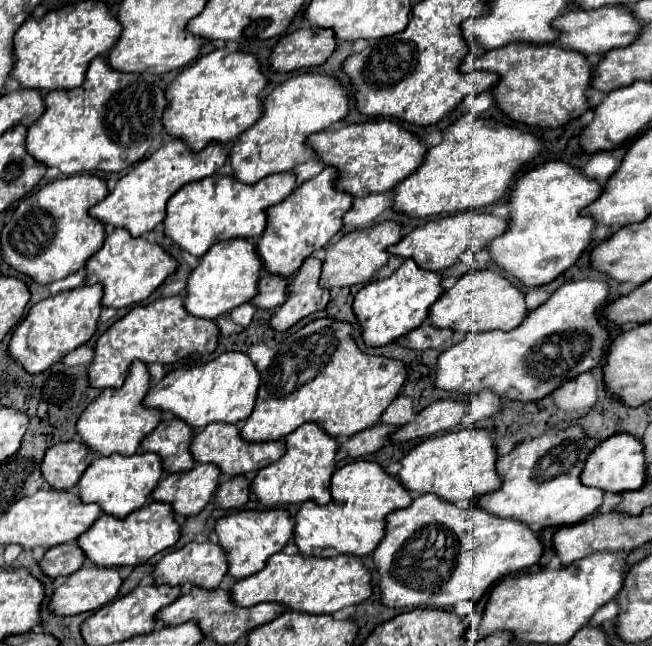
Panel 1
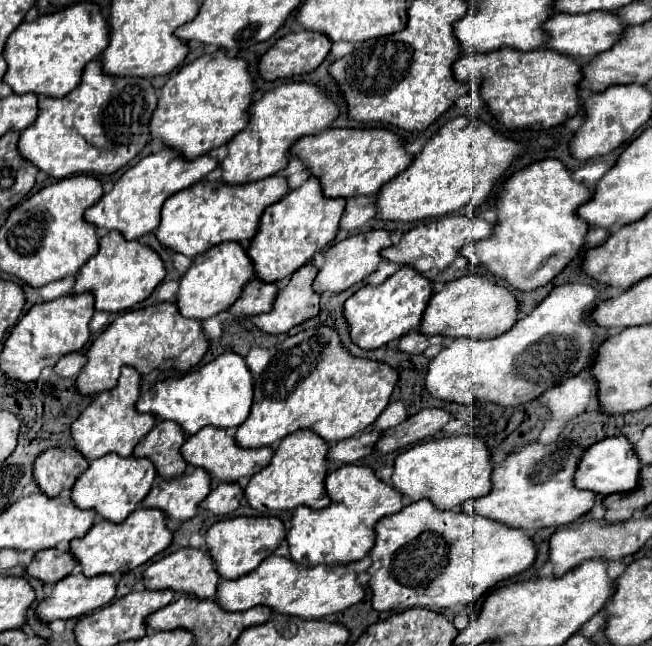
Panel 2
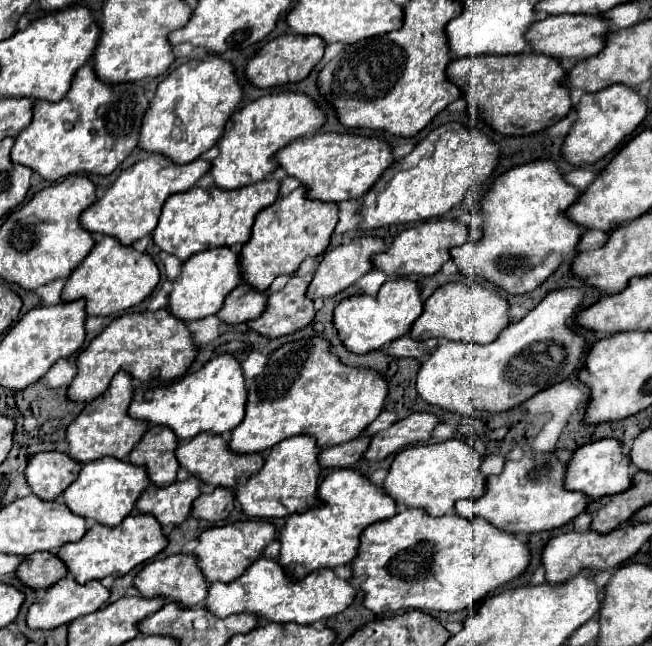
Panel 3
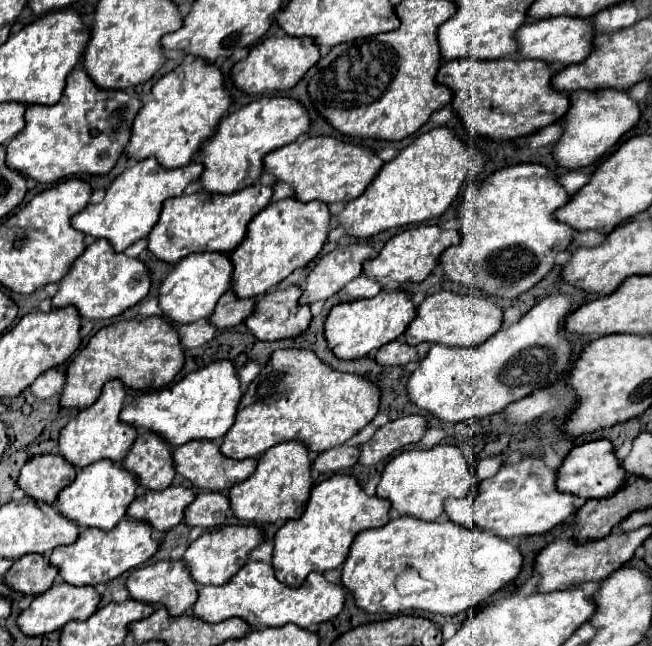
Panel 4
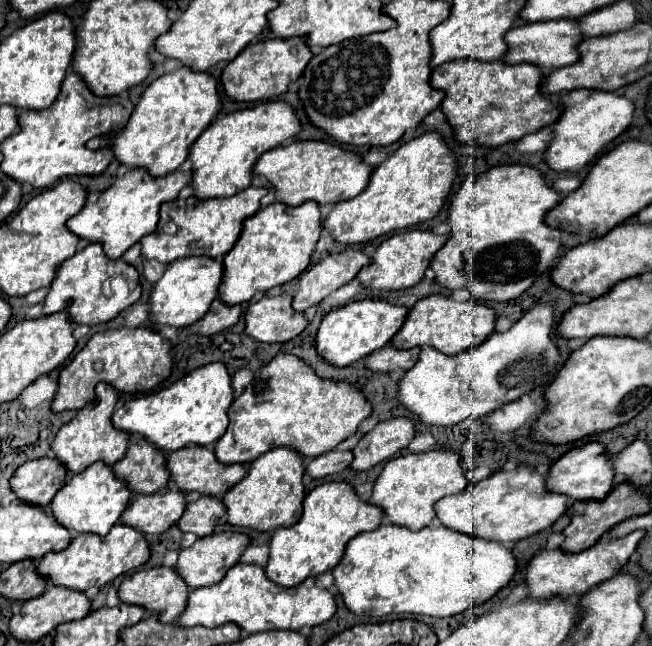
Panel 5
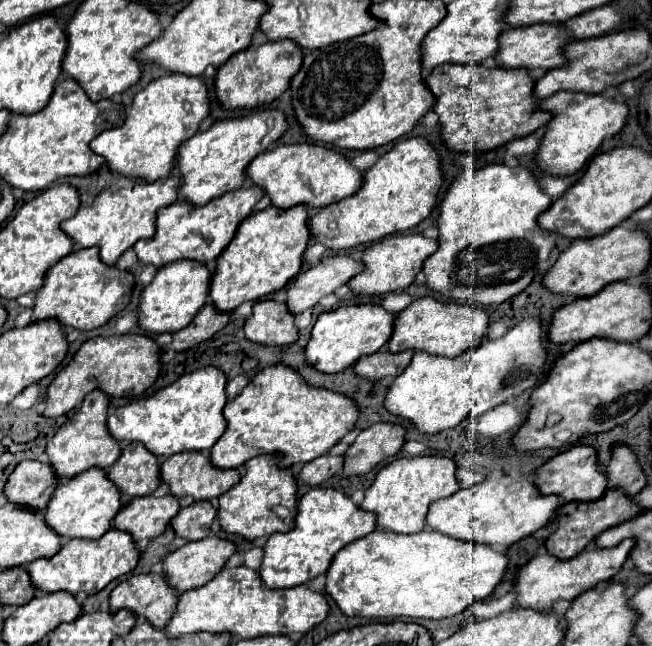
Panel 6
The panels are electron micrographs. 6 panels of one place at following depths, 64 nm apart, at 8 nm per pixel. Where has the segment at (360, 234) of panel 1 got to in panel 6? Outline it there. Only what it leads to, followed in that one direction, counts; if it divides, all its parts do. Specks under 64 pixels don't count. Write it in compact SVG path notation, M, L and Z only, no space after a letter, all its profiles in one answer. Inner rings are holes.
M350 256L324 258L310 270L296 274L294 282L288 286L288 312L298 314L306 308L314 308L320 298L346 284L358 272L362 272L362 262L354 262Z

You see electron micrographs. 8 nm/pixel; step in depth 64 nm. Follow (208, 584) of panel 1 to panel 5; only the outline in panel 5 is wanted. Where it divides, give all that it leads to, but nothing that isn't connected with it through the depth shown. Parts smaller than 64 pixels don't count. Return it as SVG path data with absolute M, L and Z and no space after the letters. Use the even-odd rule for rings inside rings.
M156 566L150 570L138 570L126 576L118 588L118 598L122 604L142 606L150 610L152 614L156 614L158 620L164 624L174 622L182 614L182 608L186 606L186 596L188 596L188 588L178 576L178 572L174 572L174 568L164 568L164 566Z

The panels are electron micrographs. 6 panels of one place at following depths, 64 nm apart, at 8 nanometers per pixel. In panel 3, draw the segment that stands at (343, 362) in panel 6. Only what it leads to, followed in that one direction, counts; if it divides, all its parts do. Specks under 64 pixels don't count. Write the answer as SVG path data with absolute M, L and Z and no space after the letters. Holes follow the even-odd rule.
M388 280L376 296L352 296L342 300L334 308L332 324L338 332L340 342L346 346L352 354L366 354L372 350L384 348L384 344L404 336L408 328L412 328L414 320L422 312L422 300L420 300L420 288L412 280Z

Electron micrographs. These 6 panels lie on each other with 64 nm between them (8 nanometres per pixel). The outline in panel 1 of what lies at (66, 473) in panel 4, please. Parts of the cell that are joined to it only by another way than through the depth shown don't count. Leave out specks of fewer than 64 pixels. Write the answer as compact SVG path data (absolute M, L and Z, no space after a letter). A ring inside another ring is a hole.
M78 440L62 442L46 450L40 472L50 488L72 490L92 460L94 454L88 452L84 444L78 444Z

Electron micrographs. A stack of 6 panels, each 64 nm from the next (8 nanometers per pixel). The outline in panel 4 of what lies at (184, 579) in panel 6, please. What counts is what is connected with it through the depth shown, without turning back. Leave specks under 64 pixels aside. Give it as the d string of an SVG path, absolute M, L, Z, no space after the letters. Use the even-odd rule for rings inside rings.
M224 526L214 532L204 532L196 542L192 542L188 546L182 560L184 560L186 568L190 570L190 576L196 584L220 586L220 584L226 584L226 580L230 580L230 576L234 572L238 572L238 568L242 568L242 564L248 560L250 550L256 548L260 542L264 542L264 532L260 528Z

